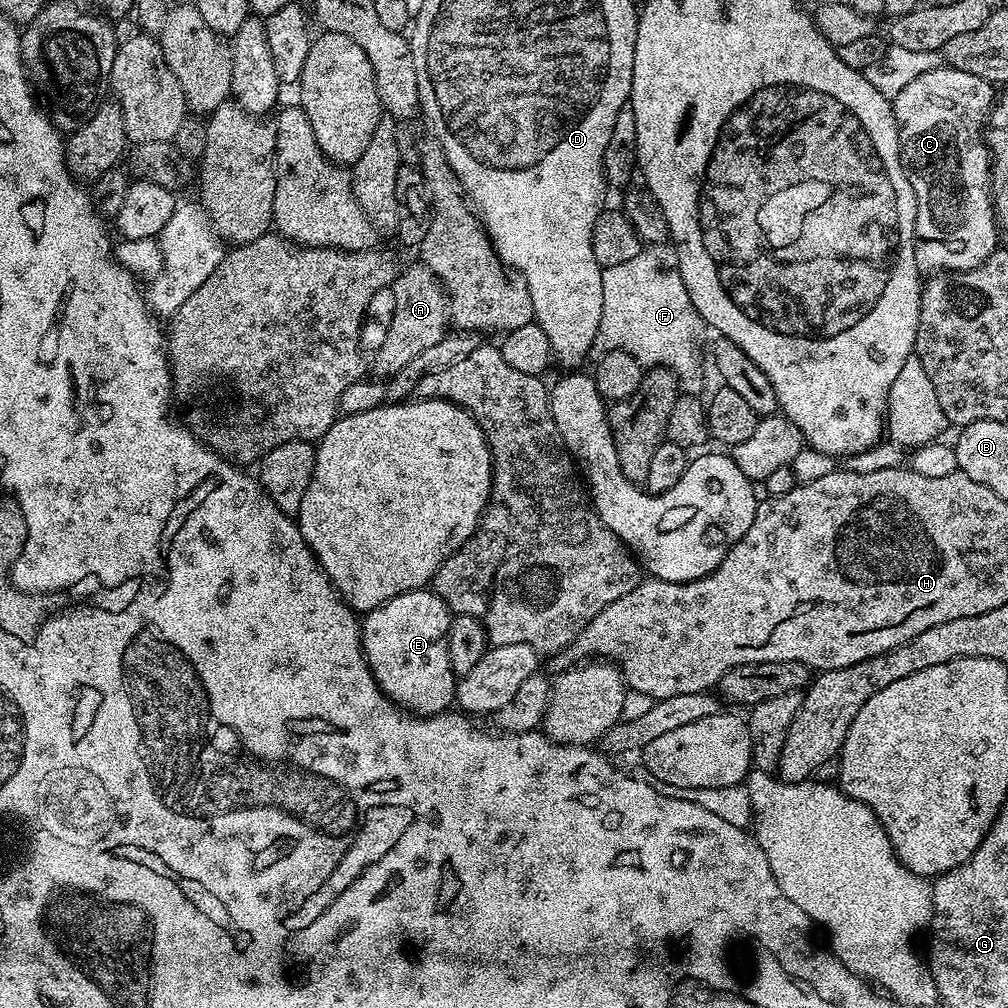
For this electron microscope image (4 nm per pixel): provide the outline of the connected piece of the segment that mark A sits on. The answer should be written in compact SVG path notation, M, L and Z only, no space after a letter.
M416 262L409 268L401 267L396 273L396 279L390 285L390 292L396 295L396 305L392 308L392 317L388 320L388 333L384 336L384 341L380 344L380 349L373 356L370 356L370 368L377 377L391 378L402 370L402 366L407 366L413 358L418 358L422 350L434 346L437 342L442 342L442 338L450 332L450 309L448 307L448 294L444 290L444 285L440 283L438 277L432 273L422 262Z

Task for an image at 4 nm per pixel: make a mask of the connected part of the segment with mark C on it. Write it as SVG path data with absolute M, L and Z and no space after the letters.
M941 66L926 74L918 74L918 78L914 78L914 82L895 98L900 155L916 195L916 239L923 242L916 254L916 265L925 273L965 272L986 262L986 258L997 251L998 221L990 195L990 151L982 135L982 125L994 105L992 92L994 85L978 78L978 74Z

